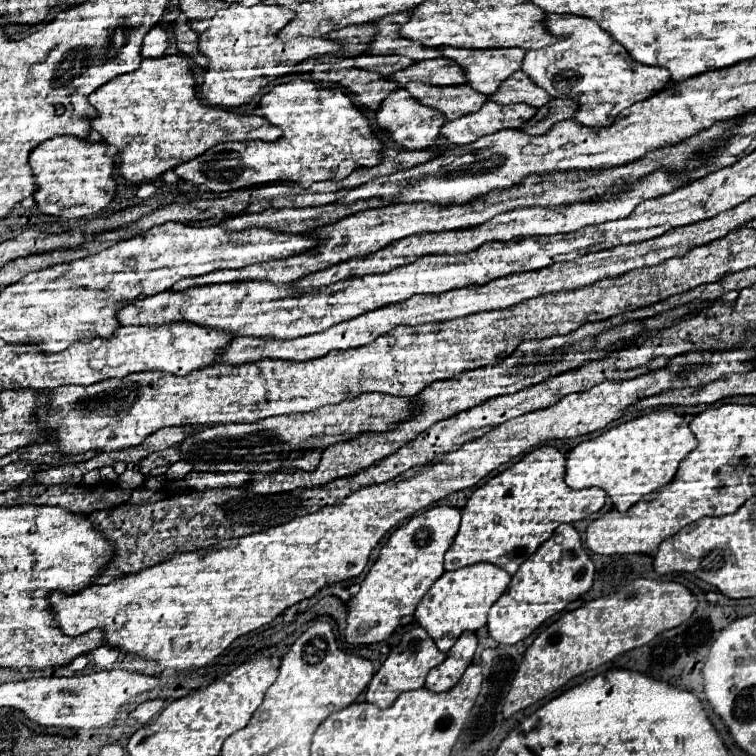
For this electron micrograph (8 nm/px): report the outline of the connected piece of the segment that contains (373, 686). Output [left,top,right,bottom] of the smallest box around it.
[366,626,446,708]

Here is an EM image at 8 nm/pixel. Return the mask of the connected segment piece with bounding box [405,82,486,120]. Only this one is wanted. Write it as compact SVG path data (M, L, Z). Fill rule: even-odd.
M409 82L405 89L424 106L430 106L444 114L444 120L458 118L462 114L470 114L478 110L486 96L478 94L474 88L460 86L434 86L418 82Z

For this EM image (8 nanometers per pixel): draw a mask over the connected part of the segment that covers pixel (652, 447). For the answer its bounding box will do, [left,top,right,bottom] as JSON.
[566,410,696,512]

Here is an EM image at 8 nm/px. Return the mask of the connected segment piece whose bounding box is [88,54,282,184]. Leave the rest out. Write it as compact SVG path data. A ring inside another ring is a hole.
M180 54L144 58L136 72L112 78L92 92L88 102L96 108L96 118L90 120L92 128L106 144L118 148L120 176L136 184L156 180L166 170L204 154L216 144L230 140L272 142L282 134L262 116L236 114L214 106L204 108L194 92L190 58Z

